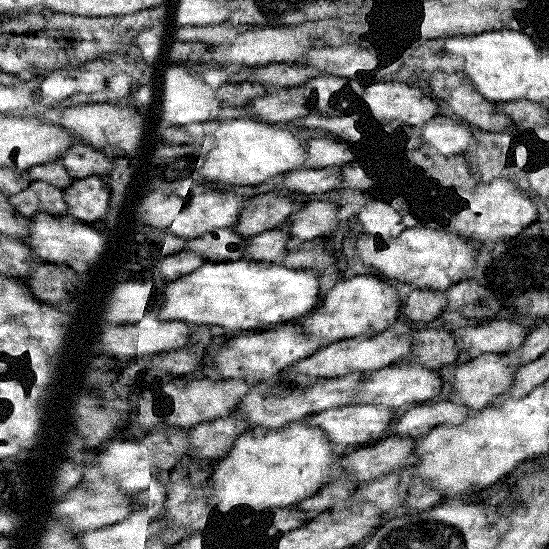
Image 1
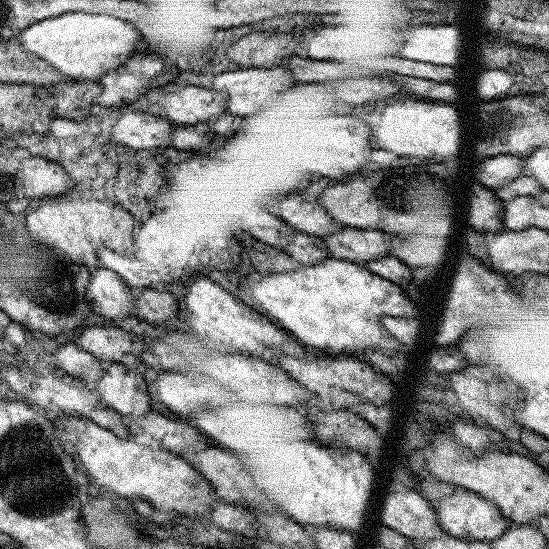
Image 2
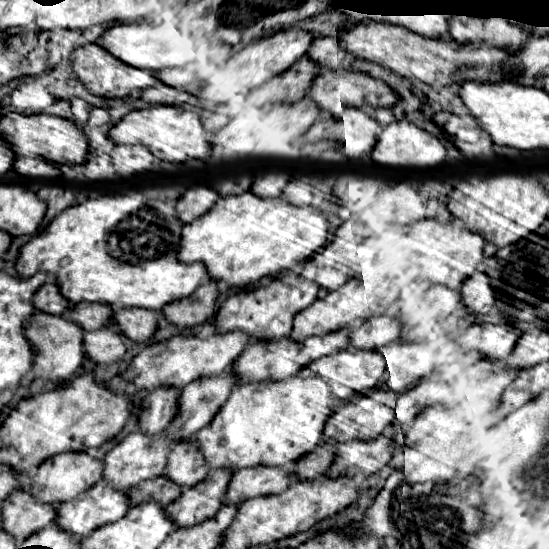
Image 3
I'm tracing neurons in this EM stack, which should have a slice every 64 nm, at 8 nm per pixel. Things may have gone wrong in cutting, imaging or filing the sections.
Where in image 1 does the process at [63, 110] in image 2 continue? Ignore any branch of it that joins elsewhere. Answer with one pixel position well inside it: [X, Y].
[526, 118]

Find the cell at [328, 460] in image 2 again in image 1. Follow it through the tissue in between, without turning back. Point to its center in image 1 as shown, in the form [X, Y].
[268, 470]

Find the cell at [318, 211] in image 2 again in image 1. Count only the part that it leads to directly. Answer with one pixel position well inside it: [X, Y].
[268, 210]

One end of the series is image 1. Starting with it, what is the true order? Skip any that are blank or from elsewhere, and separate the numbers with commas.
1, 3, 2

